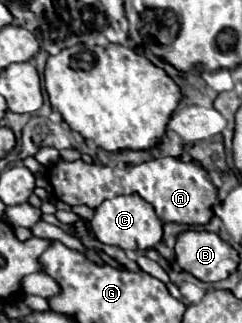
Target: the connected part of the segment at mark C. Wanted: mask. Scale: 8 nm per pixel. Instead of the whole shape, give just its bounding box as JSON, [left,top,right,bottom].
[91,194,163,250]

